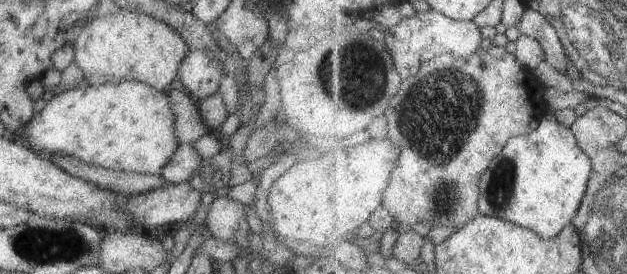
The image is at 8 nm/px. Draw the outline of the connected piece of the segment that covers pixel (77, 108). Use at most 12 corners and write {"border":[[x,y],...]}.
{"border":[[139,81],[56,94],[30,149],[158,176],[181,144]]}

